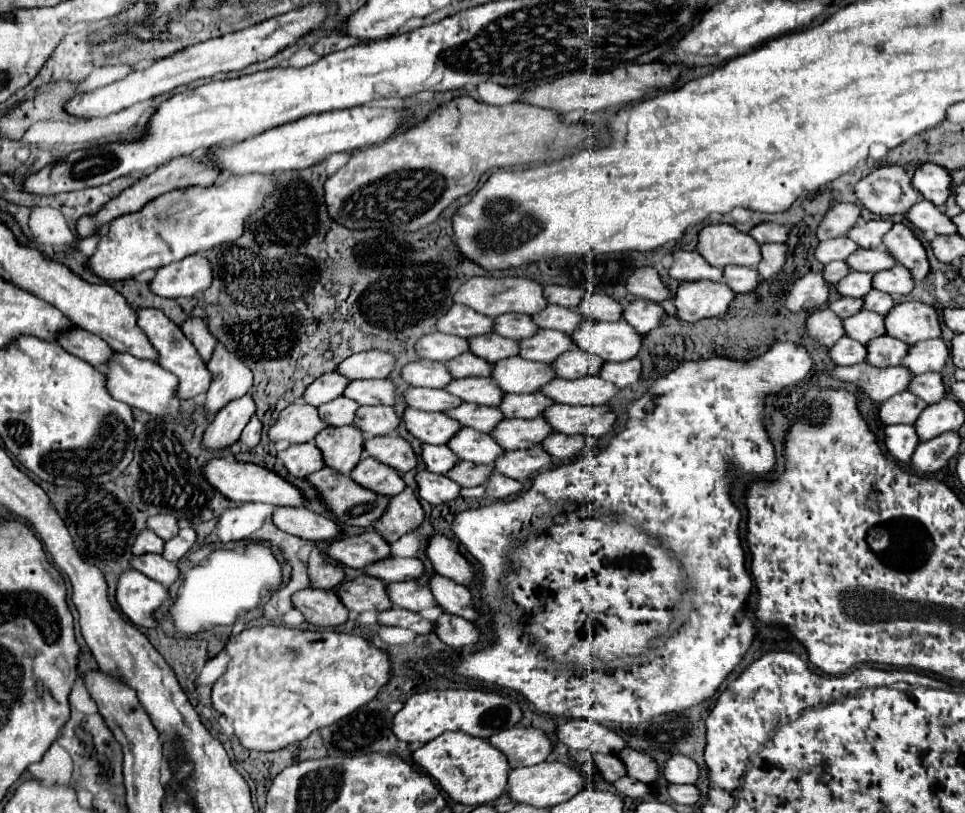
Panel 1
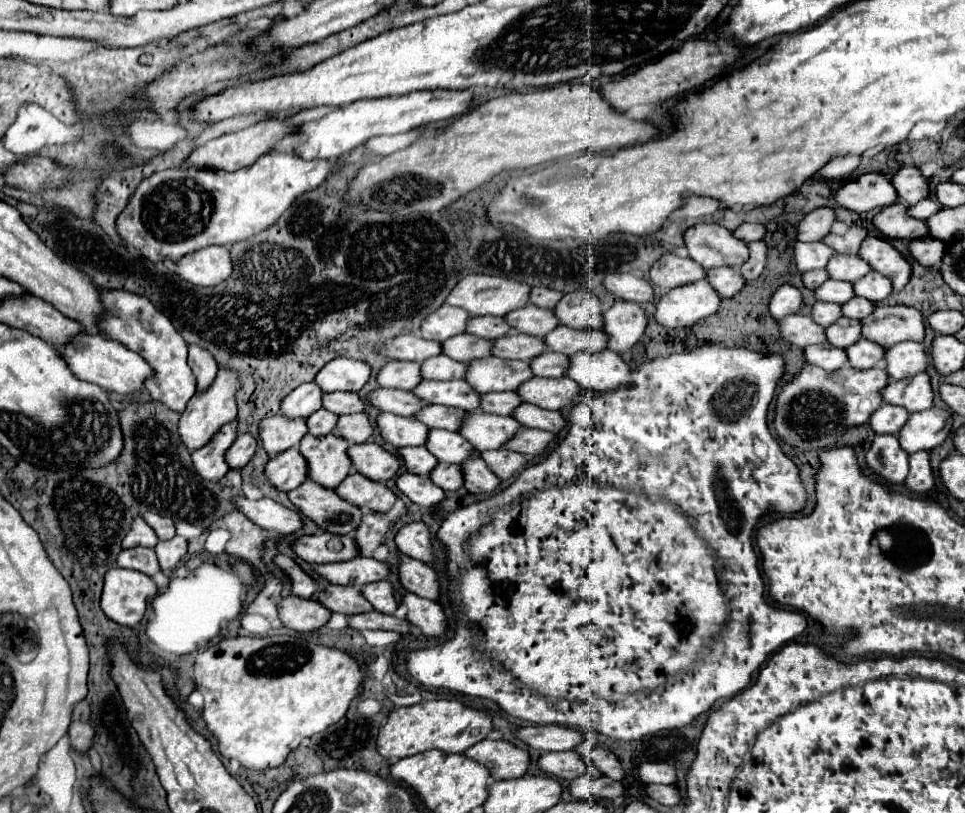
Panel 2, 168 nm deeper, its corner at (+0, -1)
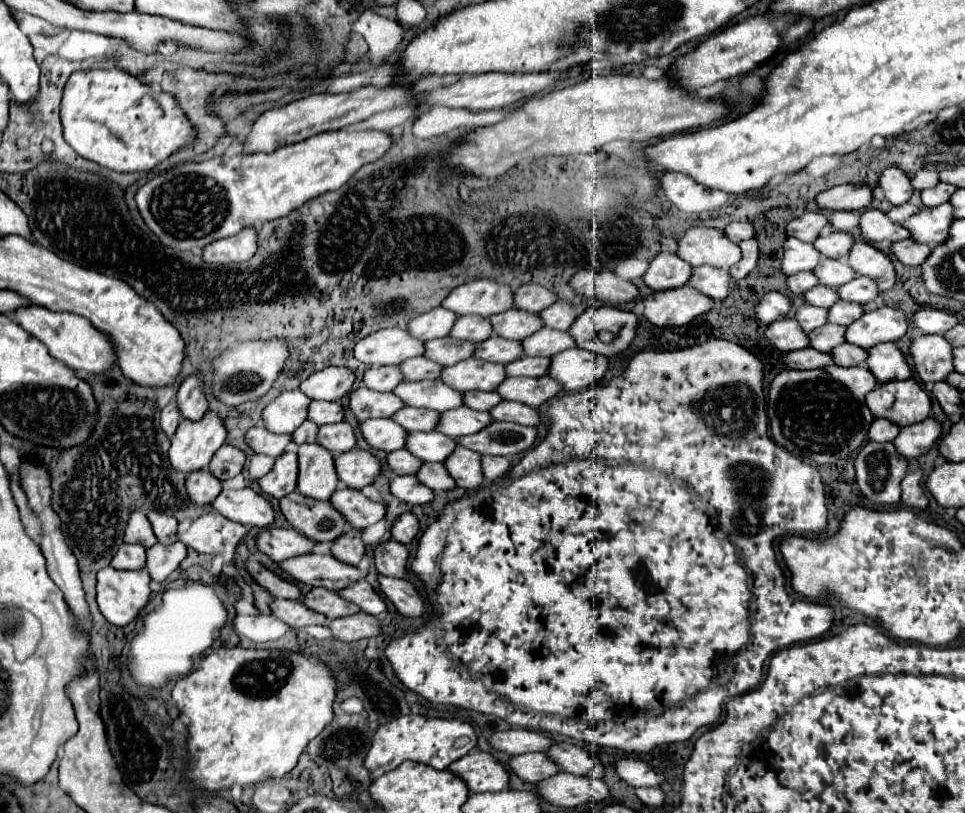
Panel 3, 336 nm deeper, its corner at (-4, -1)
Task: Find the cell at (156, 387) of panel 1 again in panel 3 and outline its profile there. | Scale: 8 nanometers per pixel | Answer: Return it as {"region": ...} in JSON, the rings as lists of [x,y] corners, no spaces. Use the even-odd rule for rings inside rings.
{"region":[[[34,305],[24,307],[14,313],[14,321],[24,327],[30,335],[34,335],[38,341],[42,341],[48,347],[48,353],[68,365],[70,369],[84,371],[90,375],[104,375],[104,371],[110,371],[116,365],[116,351],[112,351],[112,343],[108,343],[108,335],[104,331],[96,331],[88,319],[80,315],[70,313],[54,313],[46,307]],[[68,335],[68,337],[66,337]]]}

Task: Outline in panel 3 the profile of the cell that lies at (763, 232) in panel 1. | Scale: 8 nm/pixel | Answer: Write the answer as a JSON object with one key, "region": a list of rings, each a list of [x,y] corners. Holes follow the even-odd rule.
{"region":[[[730,223],[724,233],[728,233],[728,237],[734,241],[734,243],[740,243],[744,239],[752,239],[754,237],[754,227],[752,223]]]}

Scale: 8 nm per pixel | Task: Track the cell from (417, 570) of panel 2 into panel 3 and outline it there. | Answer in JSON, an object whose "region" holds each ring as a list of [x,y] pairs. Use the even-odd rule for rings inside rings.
{"region":[[[390,539],[386,543],[380,543],[374,551],[374,563],[380,575],[388,575],[388,577],[400,577],[400,579],[408,579],[408,547]]]}

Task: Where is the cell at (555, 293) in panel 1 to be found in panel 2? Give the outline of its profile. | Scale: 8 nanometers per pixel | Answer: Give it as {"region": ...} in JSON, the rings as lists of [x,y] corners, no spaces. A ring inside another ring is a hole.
{"region":[[[532,287],[532,291],[530,291],[530,303],[544,307],[544,309],[556,307],[556,303],[560,299],[562,299],[560,291],[552,291],[552,289],[546,289],[546,287]]]}

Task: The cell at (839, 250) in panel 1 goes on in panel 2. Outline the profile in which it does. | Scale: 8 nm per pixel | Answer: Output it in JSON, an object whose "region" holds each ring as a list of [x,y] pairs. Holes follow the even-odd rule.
{"region":[[[822,241],[818,243],[794,243],[794,263],[800,273],[812,269],[824,269],[828,259],[832,257],[832,249],[826,247]]]}

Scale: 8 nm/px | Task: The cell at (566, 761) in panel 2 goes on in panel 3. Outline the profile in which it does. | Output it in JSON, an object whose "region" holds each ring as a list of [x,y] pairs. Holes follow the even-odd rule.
{"region":[[[524,753],[524,755],[516,755],[510,759],[510,769],[514,769],[514,773],[530,783],[540,783],[556,773],[560,773],[560,769],[556,767],[556,763],[552,763],[552,759],[548,759],[548,755],[544,753]]]}

